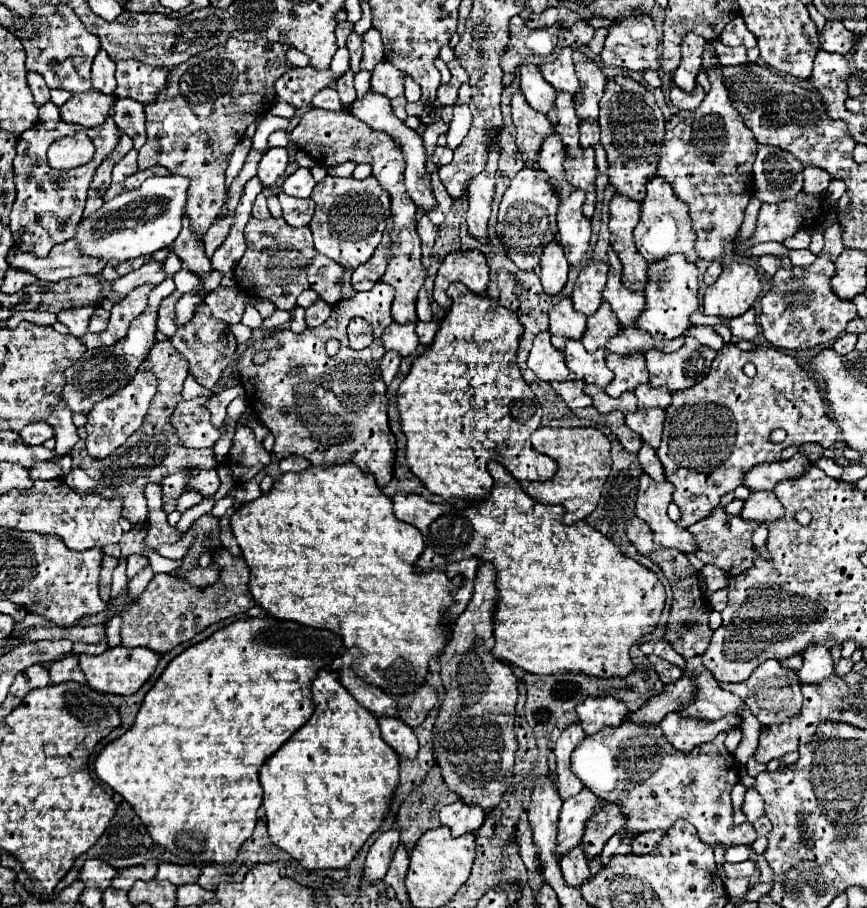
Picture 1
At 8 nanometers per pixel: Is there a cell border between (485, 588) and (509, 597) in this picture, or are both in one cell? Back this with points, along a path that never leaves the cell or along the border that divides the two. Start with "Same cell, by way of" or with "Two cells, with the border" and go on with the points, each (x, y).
Two cells, with the border (481, 561), (493, 562), (494, 568), (496, 569), (496, 572), (498, 572), (498, 605), (496, 606), (494, 614), (495, 646), (492, 649)

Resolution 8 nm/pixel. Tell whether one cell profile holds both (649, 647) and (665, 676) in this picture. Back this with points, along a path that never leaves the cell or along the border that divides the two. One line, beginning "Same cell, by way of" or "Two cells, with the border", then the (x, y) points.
Two cells, with the border (648, 655), (663, 658), (683, 669)

